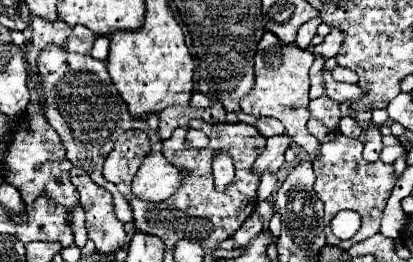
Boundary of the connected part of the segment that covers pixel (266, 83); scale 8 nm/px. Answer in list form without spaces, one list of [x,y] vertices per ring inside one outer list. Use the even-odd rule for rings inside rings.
[[[265,31],[255,55],[255,87],[241,99],[241,109],[245,113],[255,117],[277,117],[285,125],[291,141],[307,153],[319,153],[319,141],[305,127],[309,119],[309,67],[313,65],[313,59],[315,55],[309,49],[281,45],[275,35]]]

